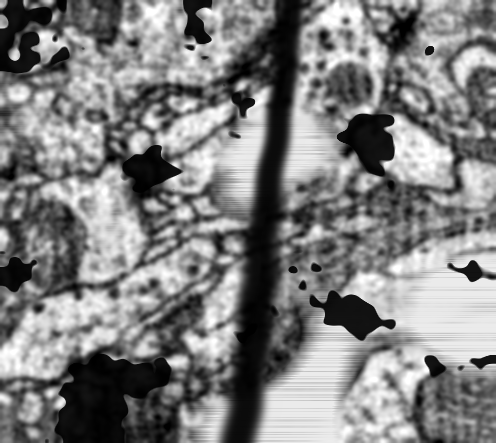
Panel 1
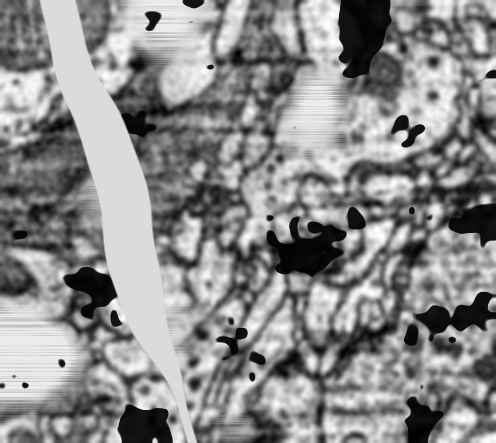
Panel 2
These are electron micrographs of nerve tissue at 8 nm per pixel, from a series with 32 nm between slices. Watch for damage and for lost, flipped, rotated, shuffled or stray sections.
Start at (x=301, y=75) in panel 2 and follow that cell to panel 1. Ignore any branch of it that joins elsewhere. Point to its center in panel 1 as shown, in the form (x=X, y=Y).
(x=366, y=181)

